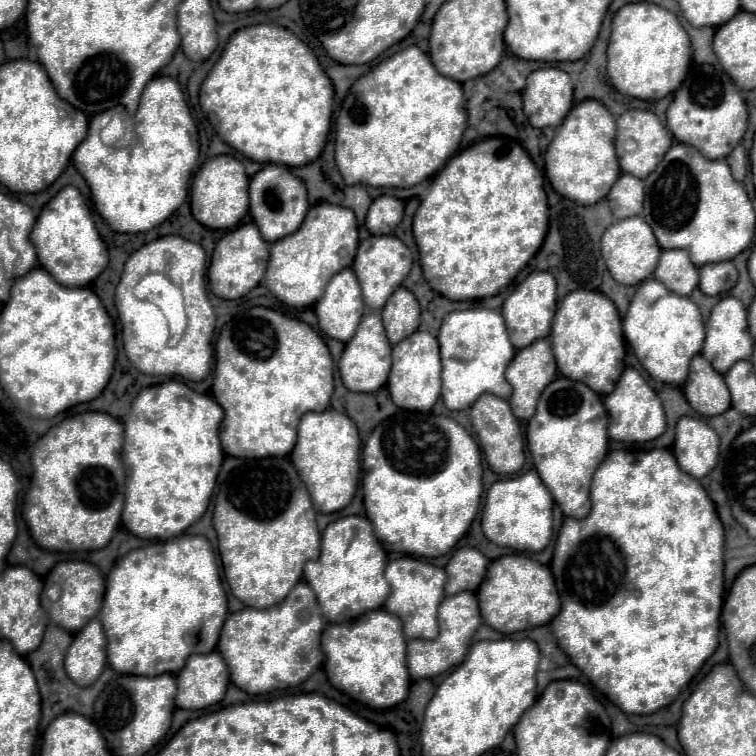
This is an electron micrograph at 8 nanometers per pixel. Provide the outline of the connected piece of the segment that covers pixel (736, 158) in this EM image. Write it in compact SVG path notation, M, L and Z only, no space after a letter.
M738 144L736 148L734 148L734 152L730 152L730 156L726 158L726 162L730 164L730 170L732 170L732 176L734 176L734 180L738 180L738 182L742 182L744 180L744 176L746 176L746 150Z

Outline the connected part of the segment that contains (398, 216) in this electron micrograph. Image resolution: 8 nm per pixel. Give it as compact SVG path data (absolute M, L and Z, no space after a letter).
M378 196L368 214L366 214L366 228L370 234L392 234L400 224L404 214L404 202L394 196Z

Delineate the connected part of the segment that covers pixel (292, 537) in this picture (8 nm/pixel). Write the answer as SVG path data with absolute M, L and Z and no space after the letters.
M262 458L238 462L238 468L230 470L226 478L218 482L212 524L218 534L218 552L222 558L226 582L232 594L252 608L270 608L282 602L290 588L302 578L304 564L320 556L316 510L290 458Z

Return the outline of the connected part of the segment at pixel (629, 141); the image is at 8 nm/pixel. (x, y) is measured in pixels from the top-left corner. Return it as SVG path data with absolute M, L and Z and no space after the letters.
M628 110L628 112L624 112L616 120L616 128L618 128L616 156L618 156L622 172L638 176L638 178L646 178L658 166L658 162L662 160L662 156L670 148L670 144L672 144L670 132L662 126L658 116L648 112L648 110Z

